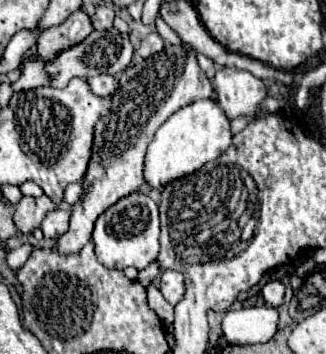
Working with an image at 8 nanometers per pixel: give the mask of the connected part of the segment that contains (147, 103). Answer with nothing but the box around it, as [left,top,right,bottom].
[57,46,213,254]

